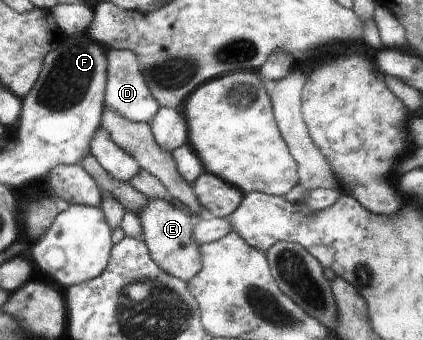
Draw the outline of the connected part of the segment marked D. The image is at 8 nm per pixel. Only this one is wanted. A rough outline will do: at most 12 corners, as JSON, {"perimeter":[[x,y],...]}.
{"perimeter":[[107,49],[105,108],[136,123],[159,114],[129,49]]}

